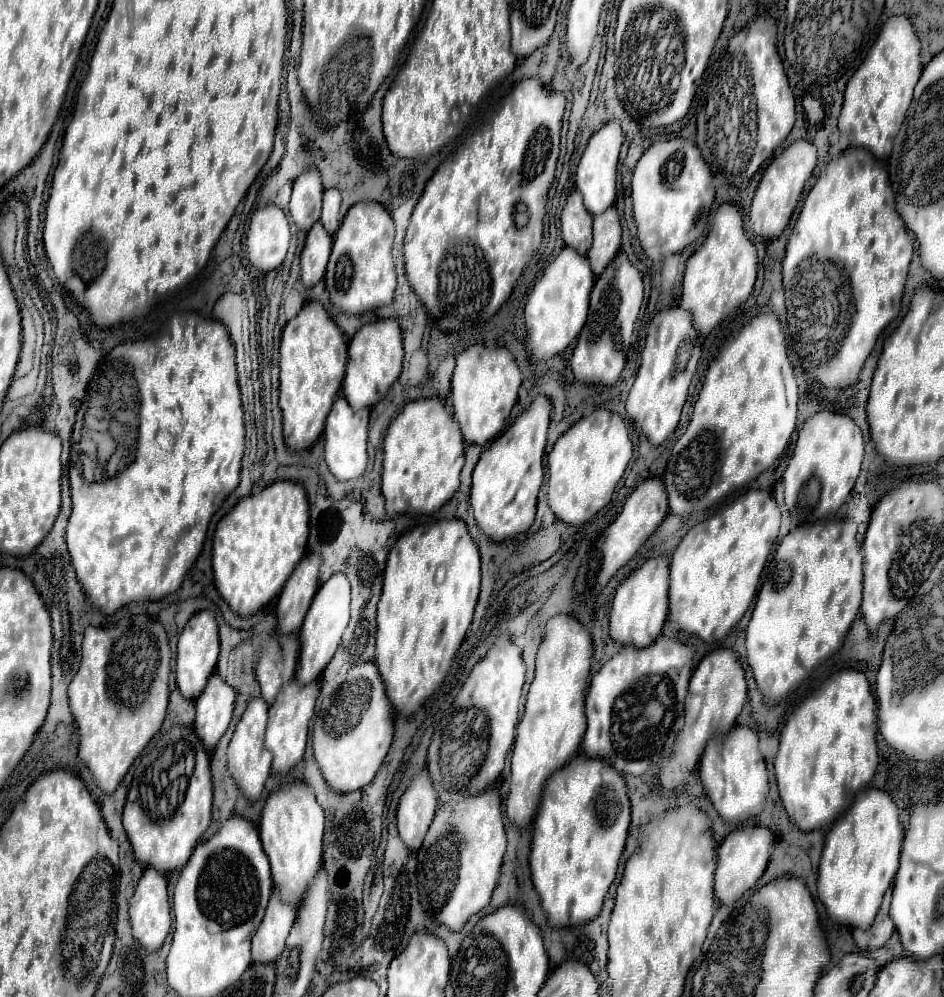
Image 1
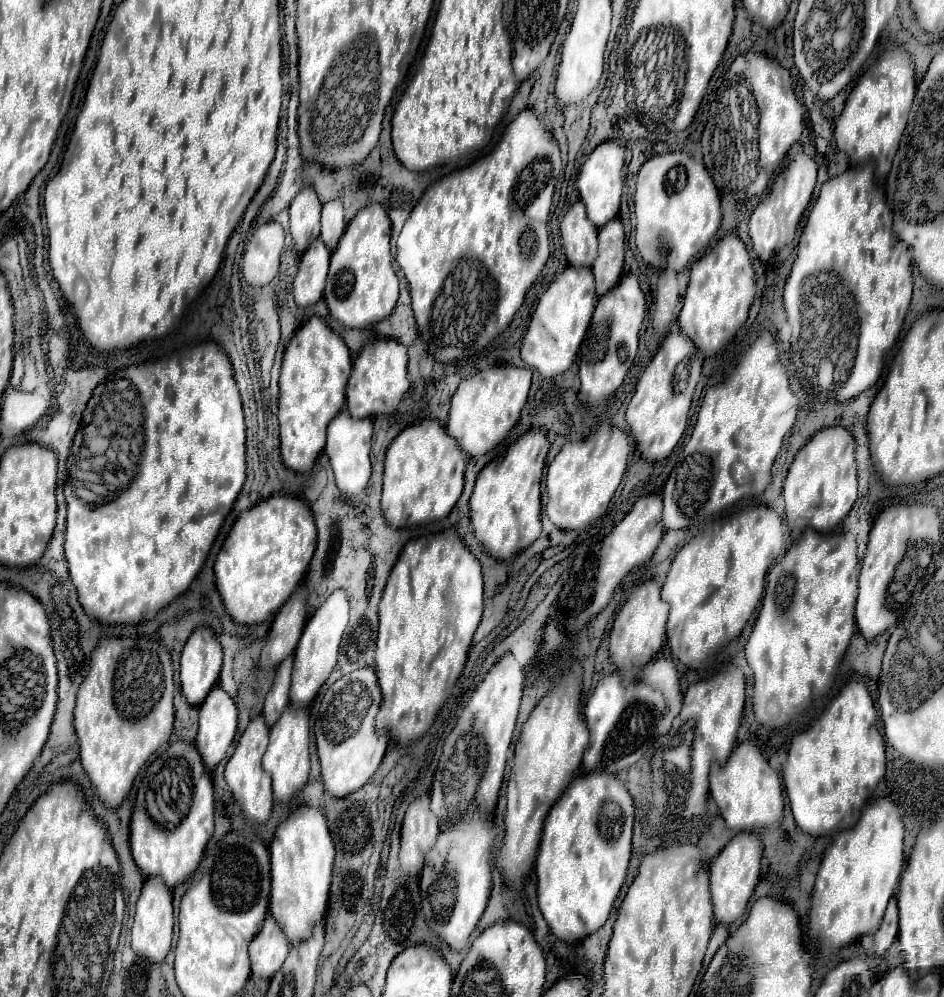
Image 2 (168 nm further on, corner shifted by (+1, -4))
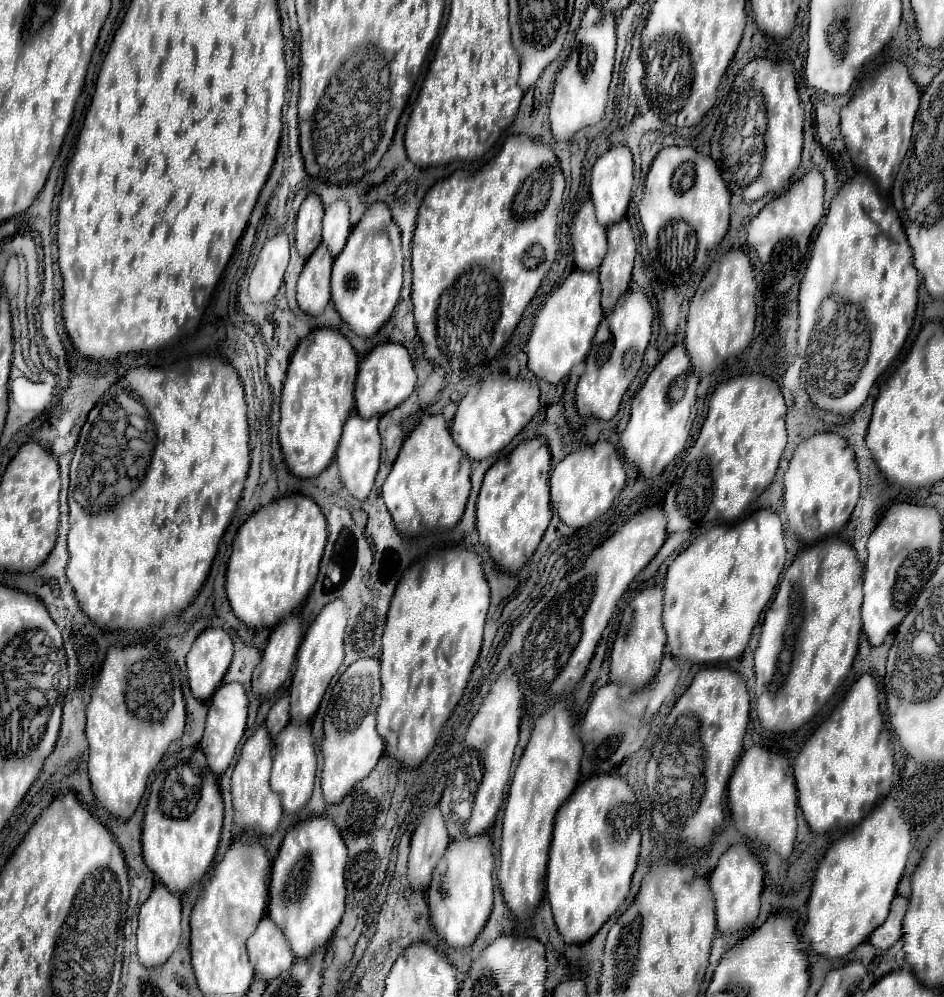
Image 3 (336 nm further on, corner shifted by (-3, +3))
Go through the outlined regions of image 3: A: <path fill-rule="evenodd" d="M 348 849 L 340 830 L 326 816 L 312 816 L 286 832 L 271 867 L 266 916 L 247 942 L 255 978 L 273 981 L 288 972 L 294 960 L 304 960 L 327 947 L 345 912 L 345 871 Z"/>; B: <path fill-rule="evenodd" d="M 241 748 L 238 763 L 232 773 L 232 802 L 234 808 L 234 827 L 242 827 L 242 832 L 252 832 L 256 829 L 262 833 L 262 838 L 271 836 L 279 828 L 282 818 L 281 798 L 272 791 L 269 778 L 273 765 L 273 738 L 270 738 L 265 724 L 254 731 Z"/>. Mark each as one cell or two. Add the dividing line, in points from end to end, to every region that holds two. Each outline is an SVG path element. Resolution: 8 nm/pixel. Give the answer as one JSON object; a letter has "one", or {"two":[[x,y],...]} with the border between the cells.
{"A":{"two":[[266,914],[283,933],[295,959]]},"B":"one"}

